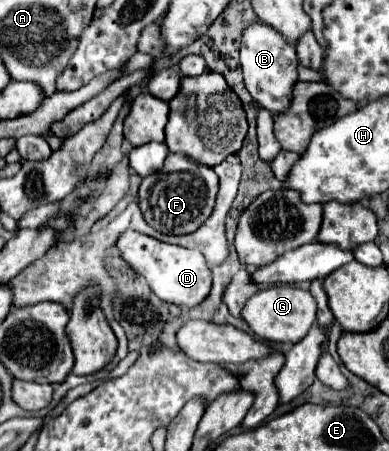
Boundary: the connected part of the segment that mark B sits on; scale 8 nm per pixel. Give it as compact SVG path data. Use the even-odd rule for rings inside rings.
M256 22L244 30L240 46L240 62L244 72L244 84L252 94L252 98L258 102L258 106L270 110L272 114L286 112L292 102L294 82L298 80L296 48L290 42L286 42L286 38L278 34L274 28Z

